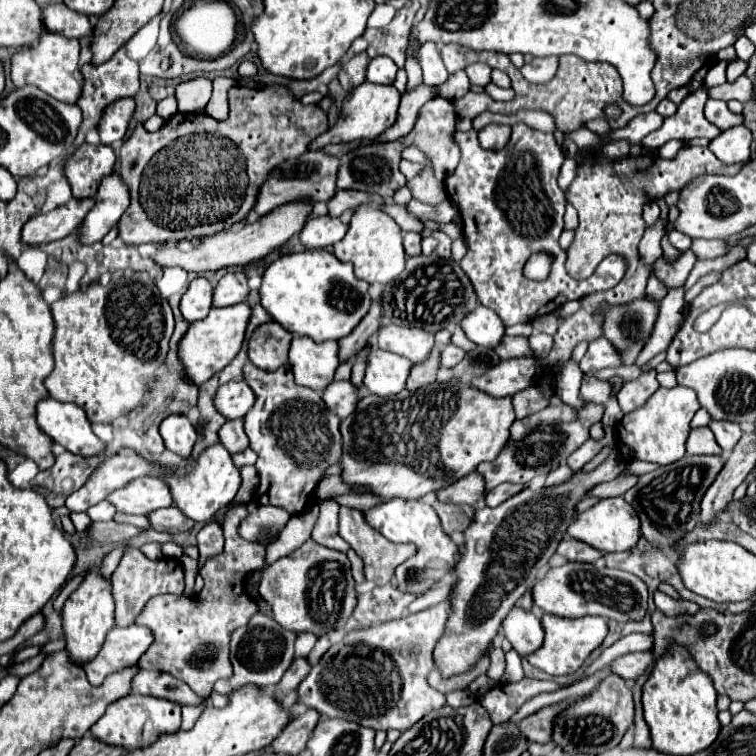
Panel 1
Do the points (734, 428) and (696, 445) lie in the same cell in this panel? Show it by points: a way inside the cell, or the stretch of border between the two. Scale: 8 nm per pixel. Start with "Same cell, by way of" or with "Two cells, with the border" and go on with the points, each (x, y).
Two cells, with the border (709, 426), (709, 428), (712, 430), (712, 433), (714, 433), (715, 435), (717, 444), (723, 449), (724, 453)

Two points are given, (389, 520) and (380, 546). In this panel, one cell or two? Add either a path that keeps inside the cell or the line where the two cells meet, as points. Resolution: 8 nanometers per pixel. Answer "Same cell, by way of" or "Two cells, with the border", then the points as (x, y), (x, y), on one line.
Two cells, with the border (363, 512), (365, 522), (371, 528), (377, 529), (392, 543), (410, 542), (416, 545), (417, 553), (410, 557), (402, 566), (399, 566), (395, 576)

